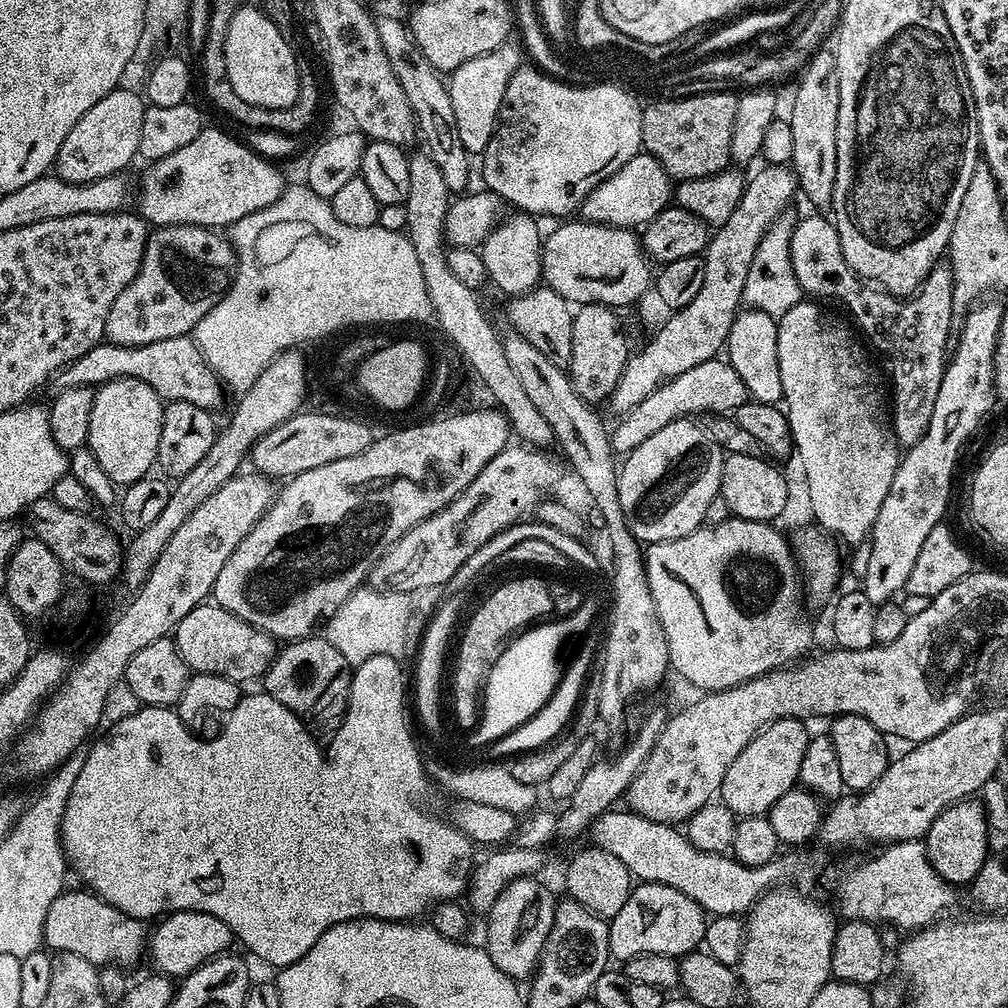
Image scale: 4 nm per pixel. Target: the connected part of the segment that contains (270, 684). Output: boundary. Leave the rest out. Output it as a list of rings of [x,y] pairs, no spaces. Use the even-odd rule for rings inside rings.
[[[323,635],[305,636],[303,640],[285,643],[277,651],[272,665],[262,677],[263,691],[270,698],[282,702],[299,720],[303,720],[309,729],[340,727],[348,710],[348,695],[352,685],[353,669],[346,658]]]

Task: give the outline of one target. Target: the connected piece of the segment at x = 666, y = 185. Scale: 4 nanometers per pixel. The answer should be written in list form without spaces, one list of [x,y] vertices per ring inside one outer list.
[[[641,150],[626,166],[622,166],[610,178],[606,178],[594,190],[590,190],[578,209],[579,215],[590,224],[609,224],[615,228],[639,229],[662,214],[674,200],[674,181],[660,165],[658,158]]]

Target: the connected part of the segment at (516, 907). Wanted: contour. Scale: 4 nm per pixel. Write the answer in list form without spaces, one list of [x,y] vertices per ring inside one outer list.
[[[536,878],[515,880],[510,887],[502,890],[502,894],[498,894],[498,902],[494,902],[492,909],[486,913],[486,950],[494,966],[498,966],[502,974],[517,982],[527,981],[535,973],[540,962],[540,951],[546,946],[546,938],[556,917],[557,897],[552,897],[547,886],[538,881]]]

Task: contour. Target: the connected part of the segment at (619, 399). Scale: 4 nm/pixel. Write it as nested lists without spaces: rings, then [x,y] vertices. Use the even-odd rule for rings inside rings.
[[[774,164],[761,169],[761,172],[747,177],[738,206],[723,226],[711,233],[702,253],[705,277],[698,294],[685,308],[673,311],[672,317],[649,335],[652,337],[641,352],[633,351],[629,355],[628,365],[622,370],[617,388],[610,397],[610,405],[616,414],[634,410],[634,406],[638,406],[638,402],[642,402],[642,398],[649,396],[659,384],[678,374],[686,374],[686,370],[702,362],[715,360],[725,351],[730,326],[743,303],[743,290],[756,248],[776,219],[789,211],[788,203],[798,196],[796,173],[791,167]]]

